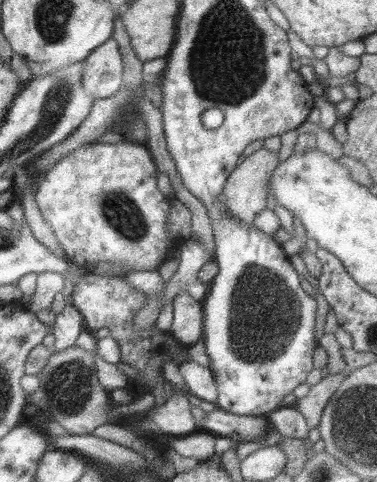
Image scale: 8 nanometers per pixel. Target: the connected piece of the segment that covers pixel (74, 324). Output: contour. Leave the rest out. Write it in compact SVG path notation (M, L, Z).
M71 300L66 301L64 309L56 315L55 324L51 330L56 338L53 351L63 352L66 348L75 345L75 340L85 328L83 315Z

